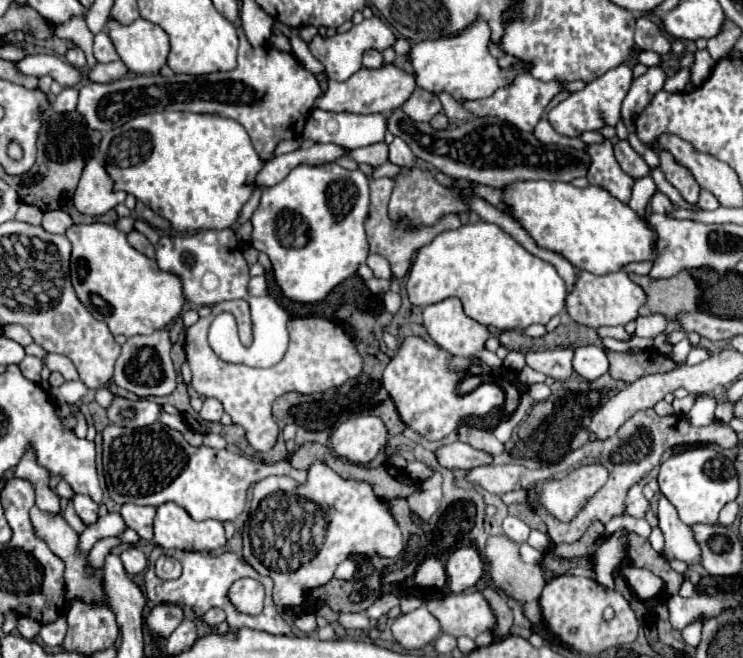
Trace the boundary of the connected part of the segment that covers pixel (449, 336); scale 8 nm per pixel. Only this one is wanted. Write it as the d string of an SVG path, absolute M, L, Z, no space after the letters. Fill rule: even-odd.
M446 298L438 304L430 304L424 308L424 328L428 330L430 338L444 350L448 350L454 356L462 356L462 358L478 358L481 362L488 366L503 367L503 361L496 353L486 350L484 342L488 340L490 332L486 326L478 324L476 320L468 318L462 310L462 302L458 298Z

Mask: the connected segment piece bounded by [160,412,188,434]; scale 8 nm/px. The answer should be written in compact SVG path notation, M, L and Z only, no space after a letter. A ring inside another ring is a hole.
M162 412L160 414L160 422L166 424L168 428L174 428L174 430L182 432L182 434L188 430L188 424L184 422L184 418L180 414L166 414L166 412Z

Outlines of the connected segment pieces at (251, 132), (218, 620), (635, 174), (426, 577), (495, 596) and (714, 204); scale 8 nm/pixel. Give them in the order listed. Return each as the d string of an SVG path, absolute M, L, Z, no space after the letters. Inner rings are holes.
M238 28L238 38L240 48L236 70L206 76L126 76L108 84L88 82L80 88L78 112L86 118L90 128L100 132L114 130L134 116L148 112L178 110L232 118L244 126L258 156L270 160L280 140L302 136L304 122L322 90L318 80L304 70L290 52L280 52L270 46L254 48L246 40L242 28Z
M212 608L212 610L208 610L208 612L202 616L202 622L204 622L206 626L210 626L210 628L222 624L224 620L226 620L226 616L224 616L224 612L222 612L220 608Z
M618 140L616 146L614 146L614 156L620 164L620 168L632 178L632 180L638 180L638 178L644 178L650 174L650 168L648 164L640 158L638 152L632 150L632 146L626 142L626 140Z
M433 555L428 556L416 570L414 582L424 588L442 588L446 584L446 571L441 560Z
M484 588L482 596L486 598L486 602L490 604L494 616L496 616L496 626L492 628L494 638L506 638L510 632L510 626L512 626L512 610L508 608L504 598L494 588Z
M700 190L698 208L702 208L702 210L716 210L718 206L720 206L720 204L718 204L718 200L716 200L714 194L710 194L710 192L706 192L706 190Z

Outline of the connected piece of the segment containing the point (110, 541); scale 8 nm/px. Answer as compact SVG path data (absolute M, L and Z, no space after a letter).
M106 538L106 540L98 540L98 544L94 544L94 548L90 550L90 568L92 570L100 570L104 564L104 558L120 544L118 538Z

